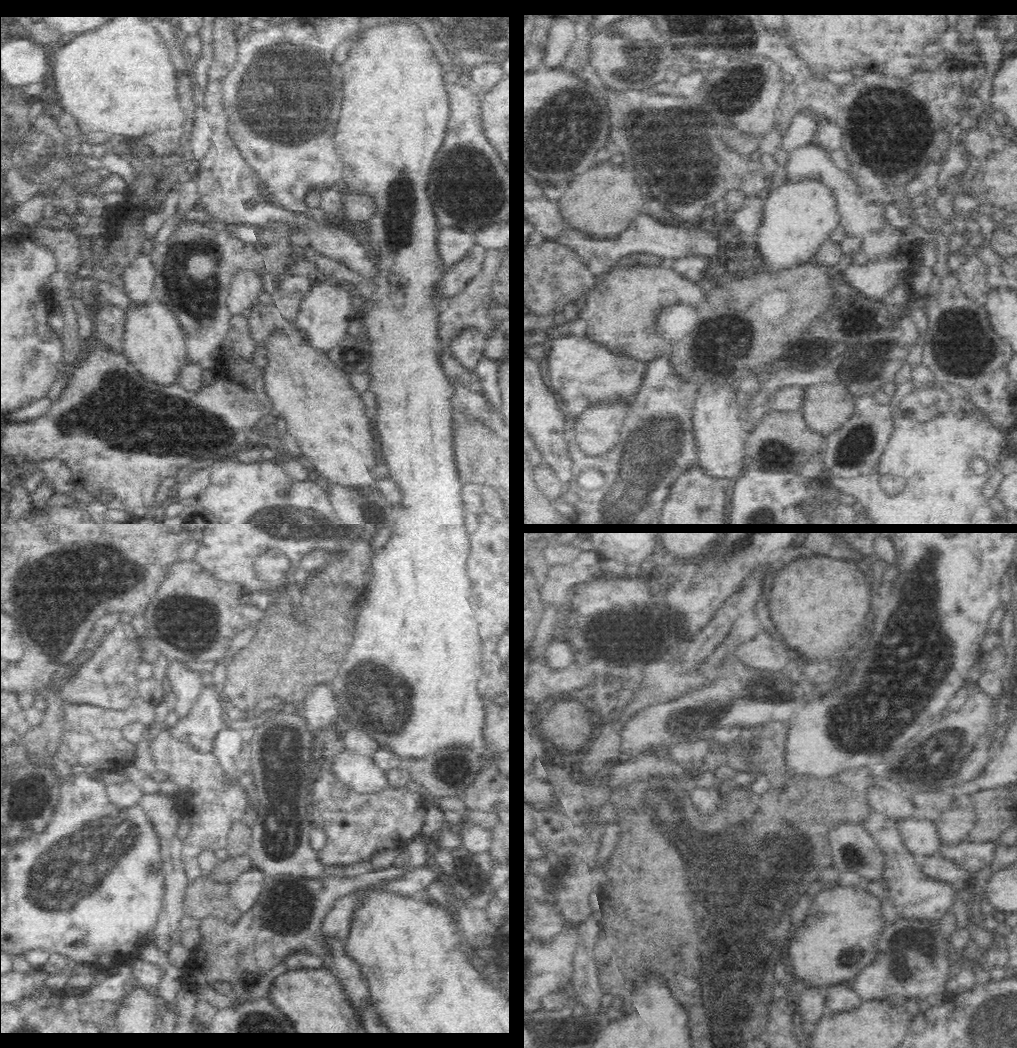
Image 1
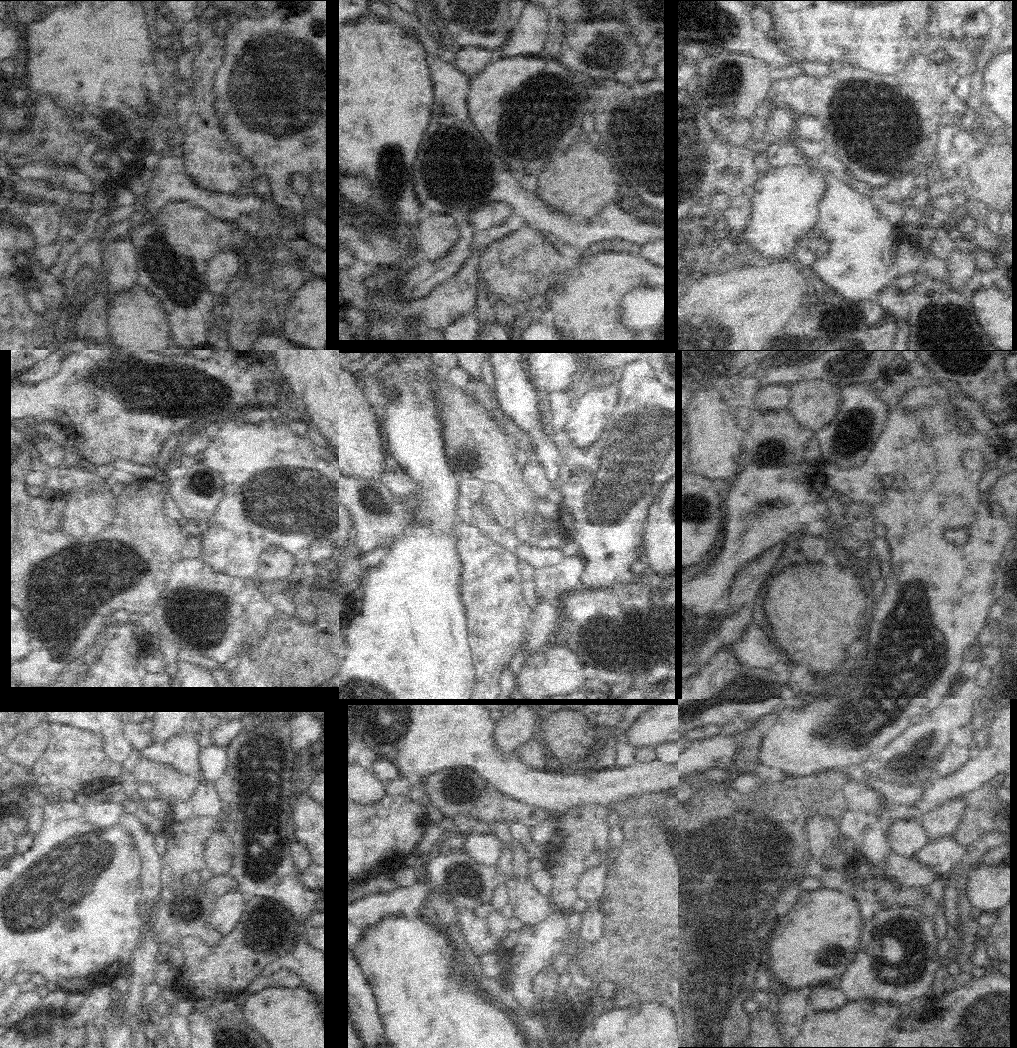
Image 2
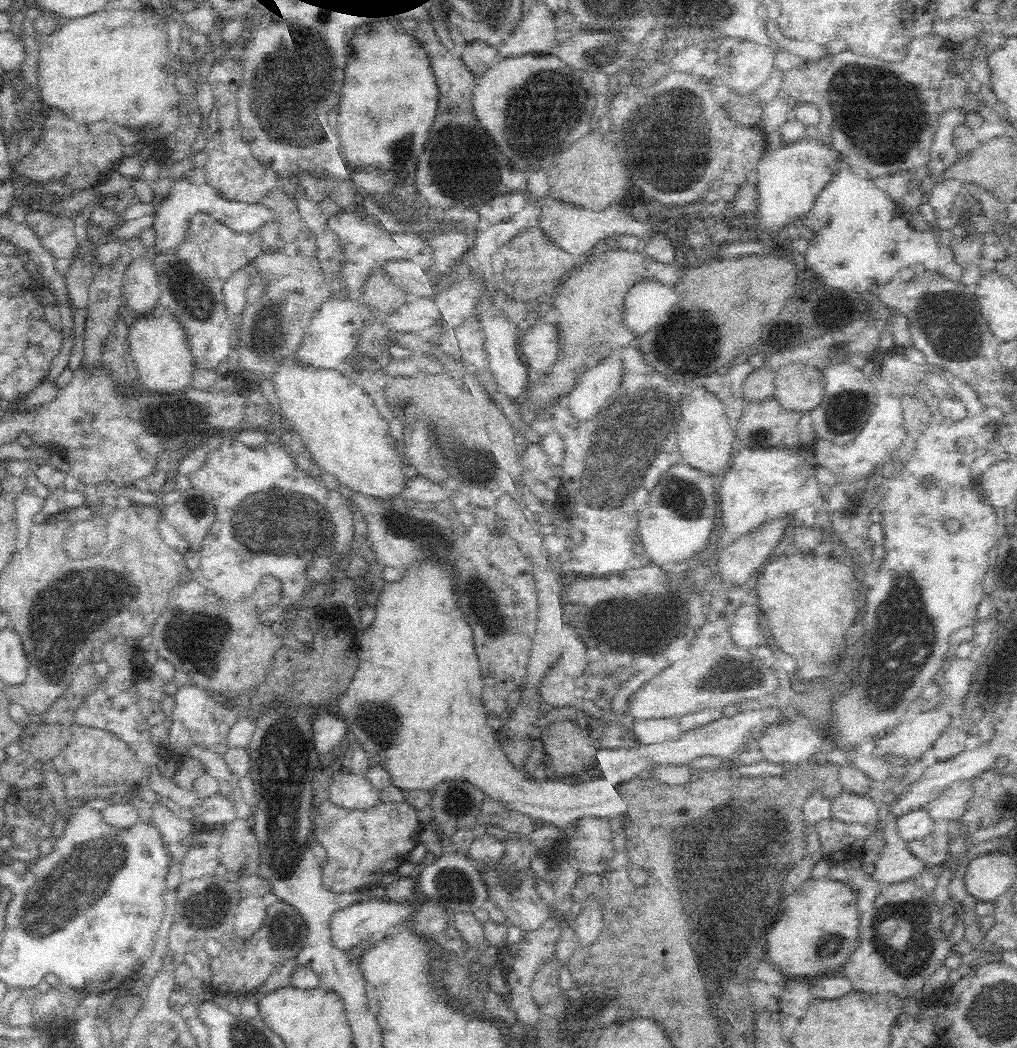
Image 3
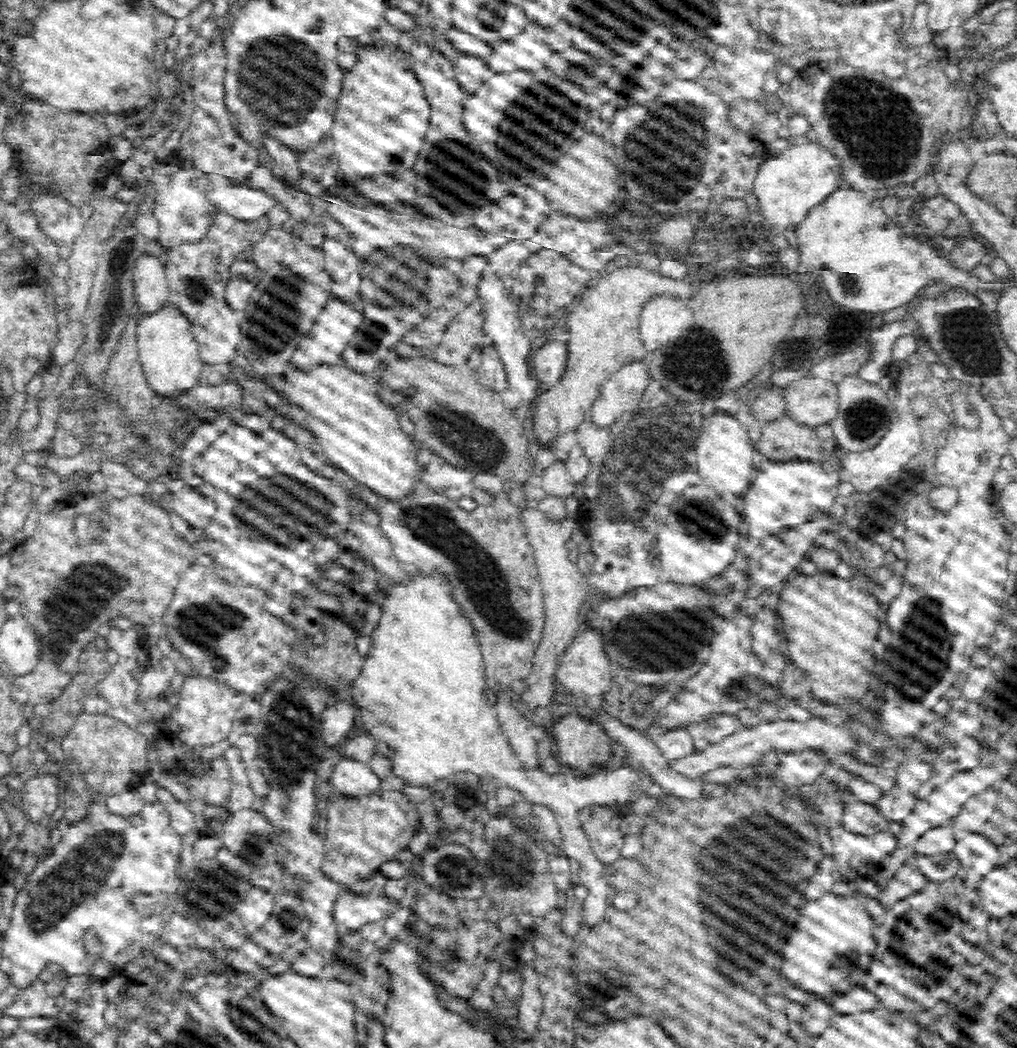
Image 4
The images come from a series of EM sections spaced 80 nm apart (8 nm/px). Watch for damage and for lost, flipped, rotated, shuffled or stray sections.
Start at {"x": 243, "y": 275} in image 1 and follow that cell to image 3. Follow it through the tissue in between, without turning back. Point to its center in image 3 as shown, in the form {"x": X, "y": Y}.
{"x": 235, "y": 293}

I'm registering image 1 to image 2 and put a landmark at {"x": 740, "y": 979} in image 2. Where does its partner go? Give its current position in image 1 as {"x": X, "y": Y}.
{"x": 758, "y": 980}

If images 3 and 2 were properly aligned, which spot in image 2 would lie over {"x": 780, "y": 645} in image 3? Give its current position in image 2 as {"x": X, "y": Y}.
{"x": 790, "y": 659}

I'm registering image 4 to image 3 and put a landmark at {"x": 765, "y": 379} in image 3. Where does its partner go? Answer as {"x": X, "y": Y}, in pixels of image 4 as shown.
{"x": 783, "y": 394}

